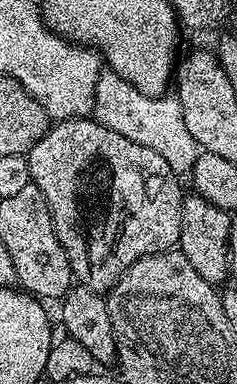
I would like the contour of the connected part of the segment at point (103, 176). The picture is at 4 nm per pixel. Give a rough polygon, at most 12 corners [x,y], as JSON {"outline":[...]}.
{"outline":[[94,117],[27,152],[72,276],[178,244],[165,157]]}

